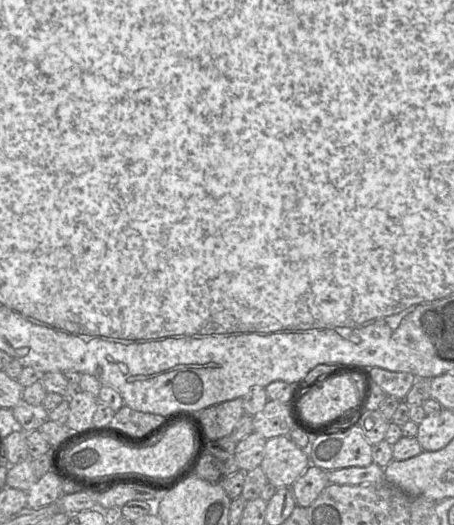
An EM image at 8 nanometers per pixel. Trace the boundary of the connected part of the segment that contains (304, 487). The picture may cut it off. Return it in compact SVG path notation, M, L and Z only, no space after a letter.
M310 465L291 486L297 506L308 508L328 484L328 473Z

